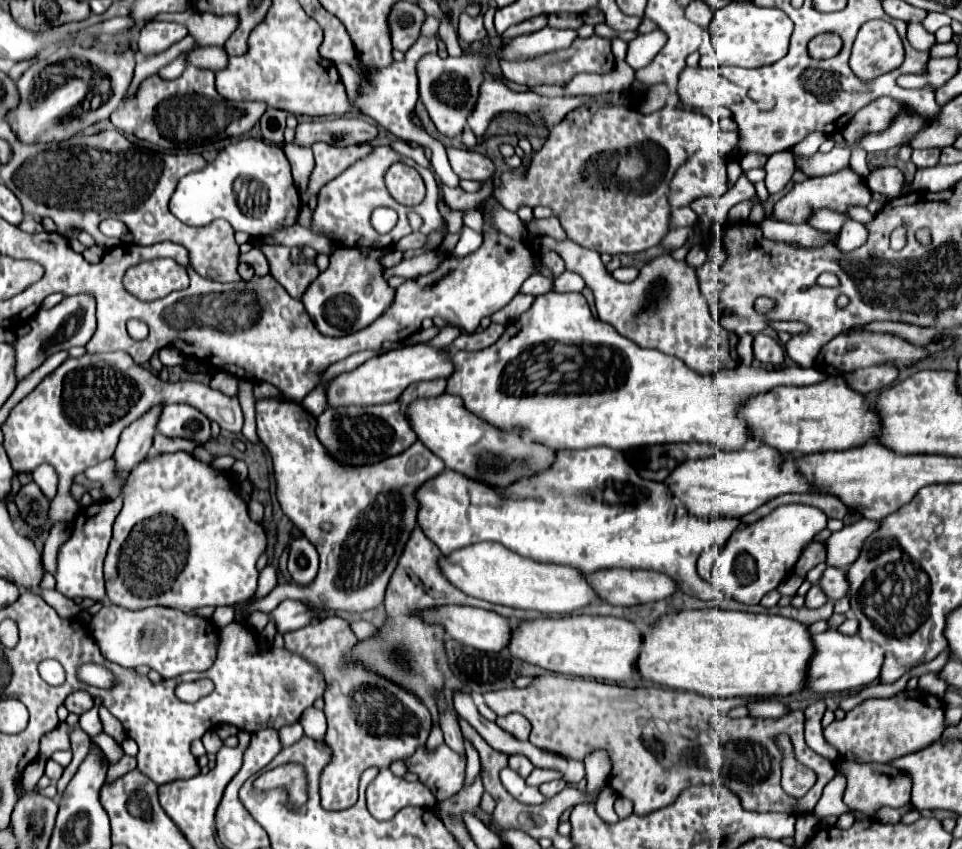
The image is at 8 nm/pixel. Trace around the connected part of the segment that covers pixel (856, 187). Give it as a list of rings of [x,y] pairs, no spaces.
[[[843,168],[843,172],[835,172],[823,178],[807,178],[801,184],[794,184],[793,189],[782,197],[773,207],[773,218],[791,224],[803,224],[813,210],[831,208],[837,212],[845,212],[847,206],[867,206],[871,202],[871,190],[851,168]]]

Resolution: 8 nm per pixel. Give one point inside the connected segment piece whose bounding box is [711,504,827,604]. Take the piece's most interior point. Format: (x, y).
(756, 558)

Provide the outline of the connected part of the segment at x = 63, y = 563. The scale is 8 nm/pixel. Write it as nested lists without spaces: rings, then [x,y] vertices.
[[[123,498],[115,500],[99,500],[91,506],[85,506],[81,514],[73,520],[73,532],[71,538],[59,548],[57,556],[57,590],[59,592],[71,592],[71,596],[79,598],[91,598],[95,602],[103,602],[105,598],[105,582],[103,582],[103,558],[107,554],[107,546],[111,540],[111,528],[121,512]]]

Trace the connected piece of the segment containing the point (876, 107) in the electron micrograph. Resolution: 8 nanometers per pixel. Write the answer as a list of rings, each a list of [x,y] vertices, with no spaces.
[[[877,98],[871,104],[867,104],[867,108],[861,108],[853,120],[849,120],[849,124],[841,130],[843,138],[847,140],[847,144],[853,144],[857,138],[869,134],[869,132],[877,132],[883,130],[891,124],[893,116],[897,116],[897,112],[903,106],[893,100],[893,98]]]

